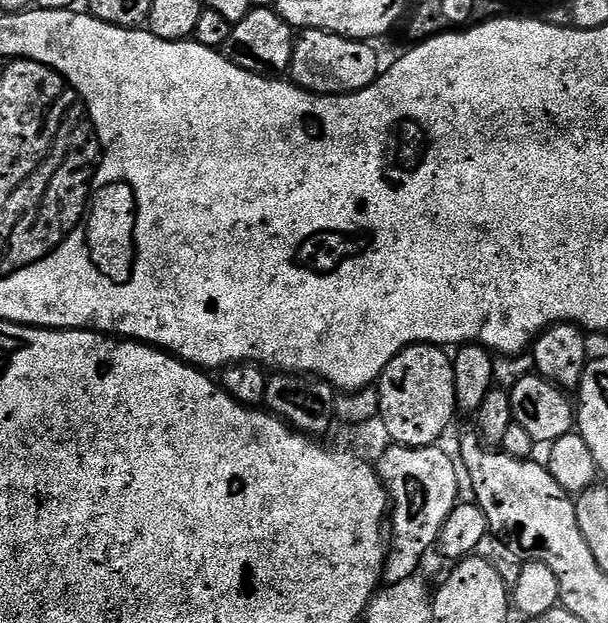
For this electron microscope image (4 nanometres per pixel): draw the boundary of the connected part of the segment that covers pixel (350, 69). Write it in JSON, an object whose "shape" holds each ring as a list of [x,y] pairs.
{"shape":[[[314,28],[302,31],[293,46],[292,83],[319,96],[343,96],[363,90],[377,81],[383,68],[373,47],[372,43],[364,40],[348,40],[345,36]]]}

